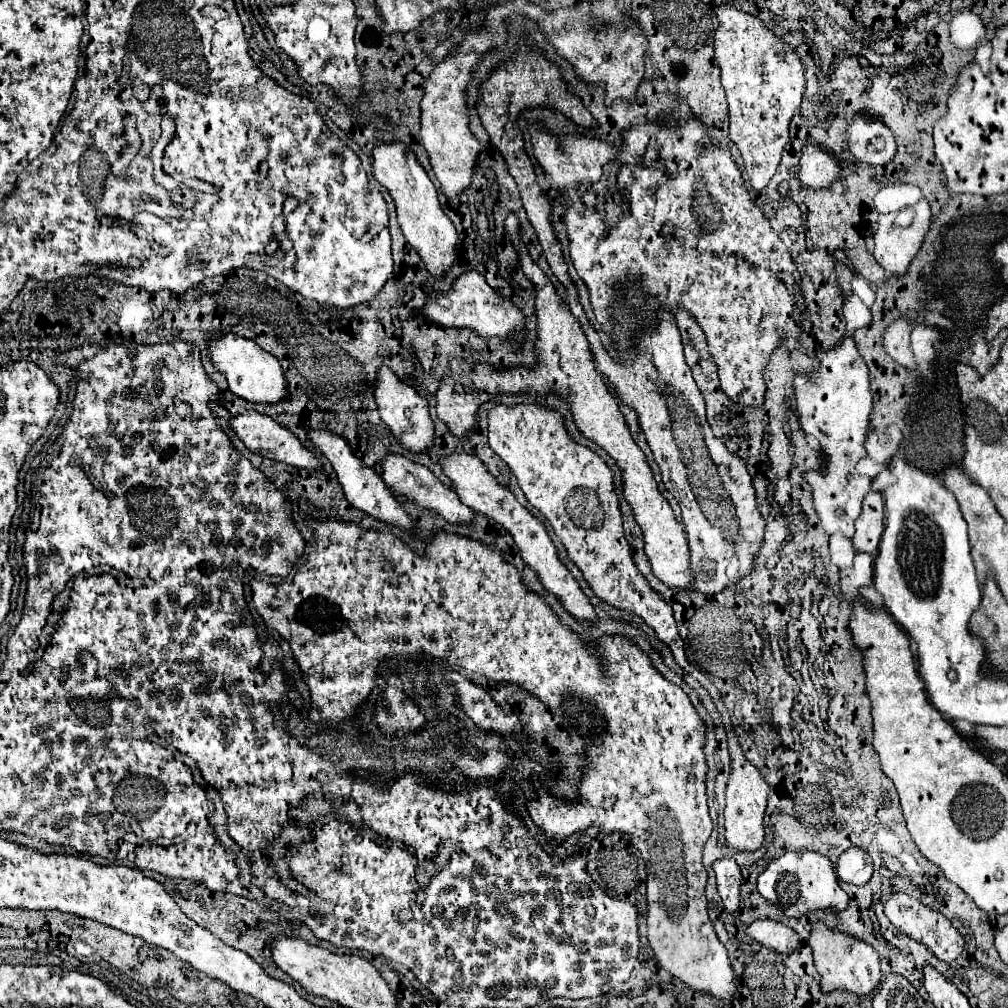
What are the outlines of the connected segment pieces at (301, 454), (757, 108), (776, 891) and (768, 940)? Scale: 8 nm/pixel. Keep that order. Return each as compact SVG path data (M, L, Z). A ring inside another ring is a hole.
M255 410L243 412L237 418L231 418L231 426L239 434L239 438L245 442L245 446L255 454L261 454L271 460L287 462L289 466L297 466L297 468L305 468L305 470L317 470L317 472L323 470L323 464L313 456L311 450L307 450L289 430L285 430L283 426L279 426L273 418L269 418L265 414L259 414Z
M729 4L717 6L717 16L719 16L719 28L715 32L715 54L717 54L717 64L721 68L721 84L725 88L727 104L729 104L729 138L731 142L735 142L735 146L741 152L751 188L757 194L761 194L767 188L773 174L777 172L783 146L789 140L789 122L803 100L803 92L805 92L803 64L799 56L791 50L791 46L779 42L777 36L771 30L767 30L759 18L749 16Z
M787 852L773 860L767 870L759 874L757 890L767 902L781 908L781 914L787 918L801 918L817 910L841 912L849 902L849 896L837 884L831 860L817 852Z
M757 920L747 928L747 934L781 956L789 956L799 948L797 932L775 920Z

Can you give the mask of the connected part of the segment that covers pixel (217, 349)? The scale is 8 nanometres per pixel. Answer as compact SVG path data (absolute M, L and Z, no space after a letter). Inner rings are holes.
M225 334L223 338L209 342L209 354L215 368L227 376L229 390L239 398L257 404L277 404L289 398L287 378L279 360L273 354L265 352L261 346L257 346L253 340L235 334Z

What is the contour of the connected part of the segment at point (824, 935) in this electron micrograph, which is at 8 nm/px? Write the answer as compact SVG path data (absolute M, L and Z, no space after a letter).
M817 922L817 924L813 924L809 946L813 948L815 968L821 976L821 990L823 992L831 994L835 990L847 990L855 996L869 996L877 988L877 984L881 980L879 954L863 940L829 930L825 924Z

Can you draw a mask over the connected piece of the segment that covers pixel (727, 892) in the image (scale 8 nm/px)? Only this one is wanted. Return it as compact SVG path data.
M721 858L713 864L717 876L717 890L723 898L725 910L735 912L739 908L739 886L741 886L741 868L733 858Z

